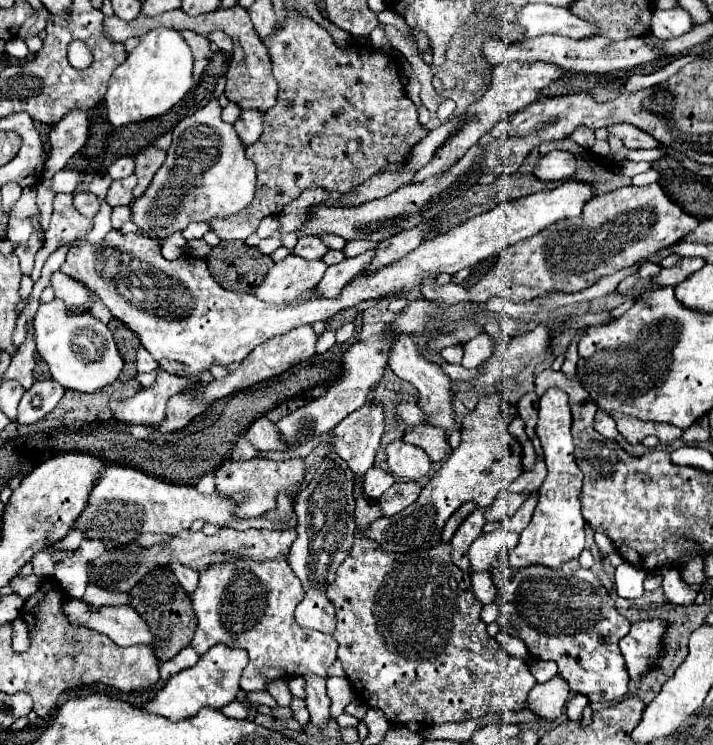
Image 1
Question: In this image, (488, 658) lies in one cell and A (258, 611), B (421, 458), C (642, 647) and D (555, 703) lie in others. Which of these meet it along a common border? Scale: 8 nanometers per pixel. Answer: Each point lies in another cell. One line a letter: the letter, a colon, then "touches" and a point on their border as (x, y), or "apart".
A: touches (337, 645)
B: apart
C: apart
D: touches (528, 695)

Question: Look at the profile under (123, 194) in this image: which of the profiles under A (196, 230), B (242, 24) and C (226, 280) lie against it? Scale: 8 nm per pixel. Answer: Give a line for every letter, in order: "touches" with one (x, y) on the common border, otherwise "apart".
A: apart
B: apart
C: apart

